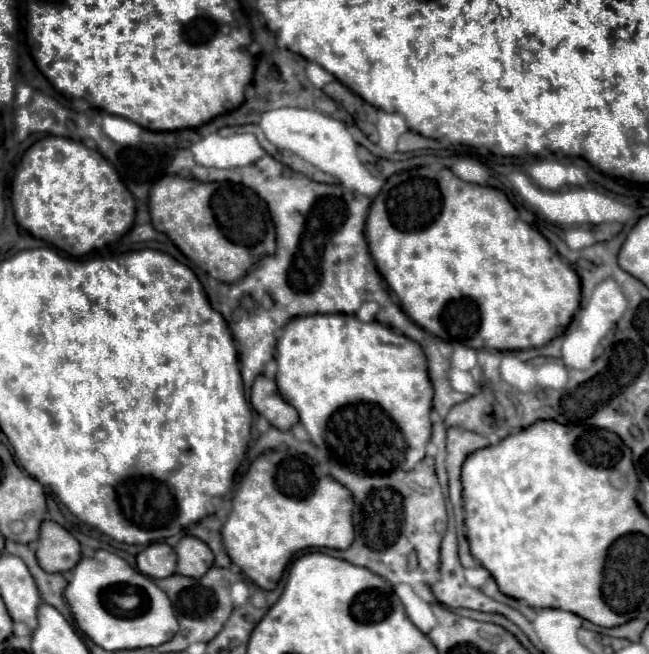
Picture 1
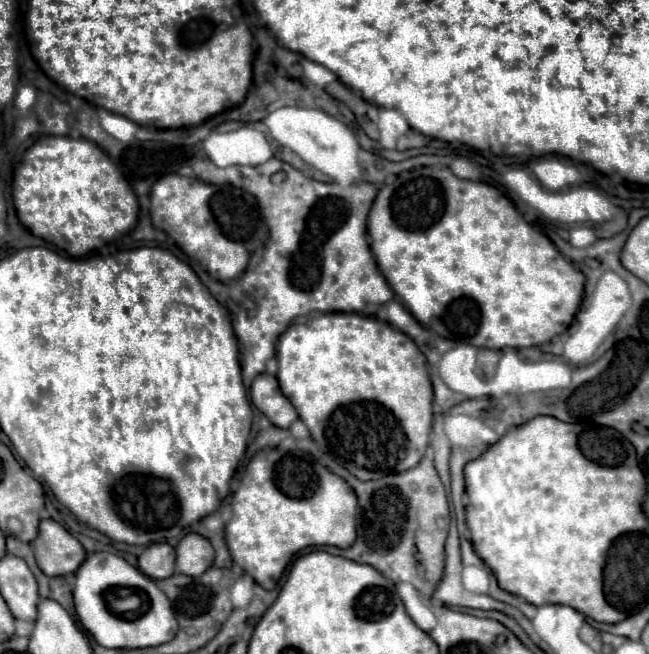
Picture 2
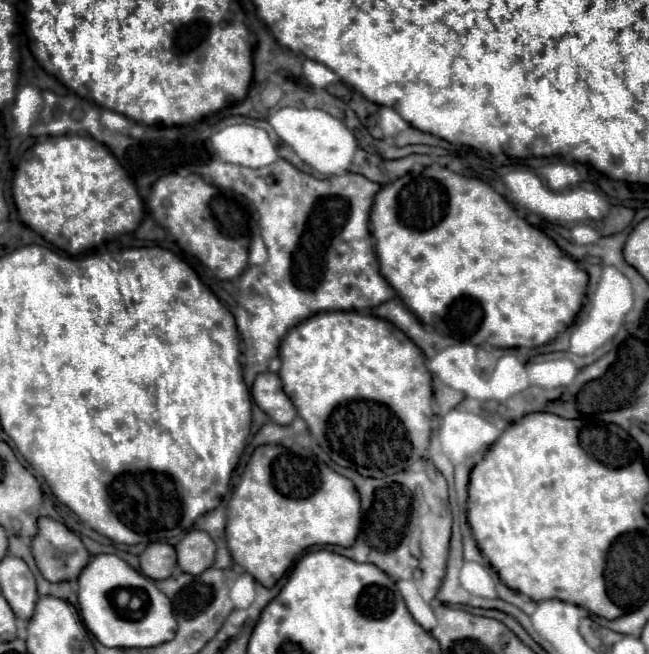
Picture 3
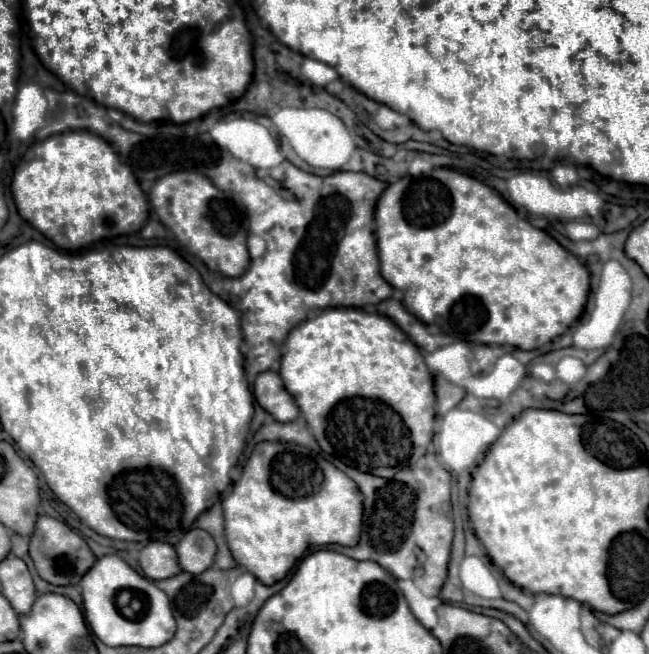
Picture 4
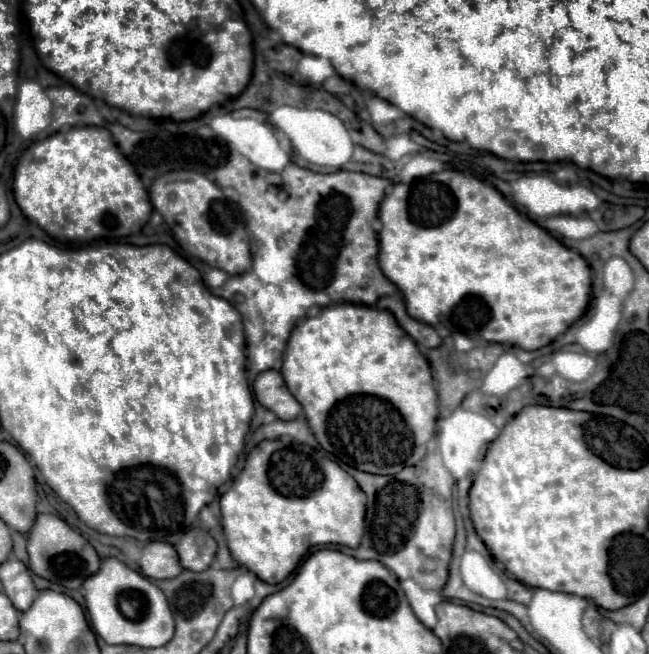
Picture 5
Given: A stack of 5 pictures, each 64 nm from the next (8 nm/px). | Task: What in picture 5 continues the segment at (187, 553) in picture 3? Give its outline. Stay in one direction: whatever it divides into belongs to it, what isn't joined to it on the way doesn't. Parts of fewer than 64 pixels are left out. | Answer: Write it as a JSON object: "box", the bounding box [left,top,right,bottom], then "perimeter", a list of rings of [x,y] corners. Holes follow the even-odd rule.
{"box":[176,528,216,572],"perimeter":[[[202,528],[188,530],[182,540],[176,544],[180,564],[186,570],[202,572],[206,570],[216,556],[216,540]]]}

